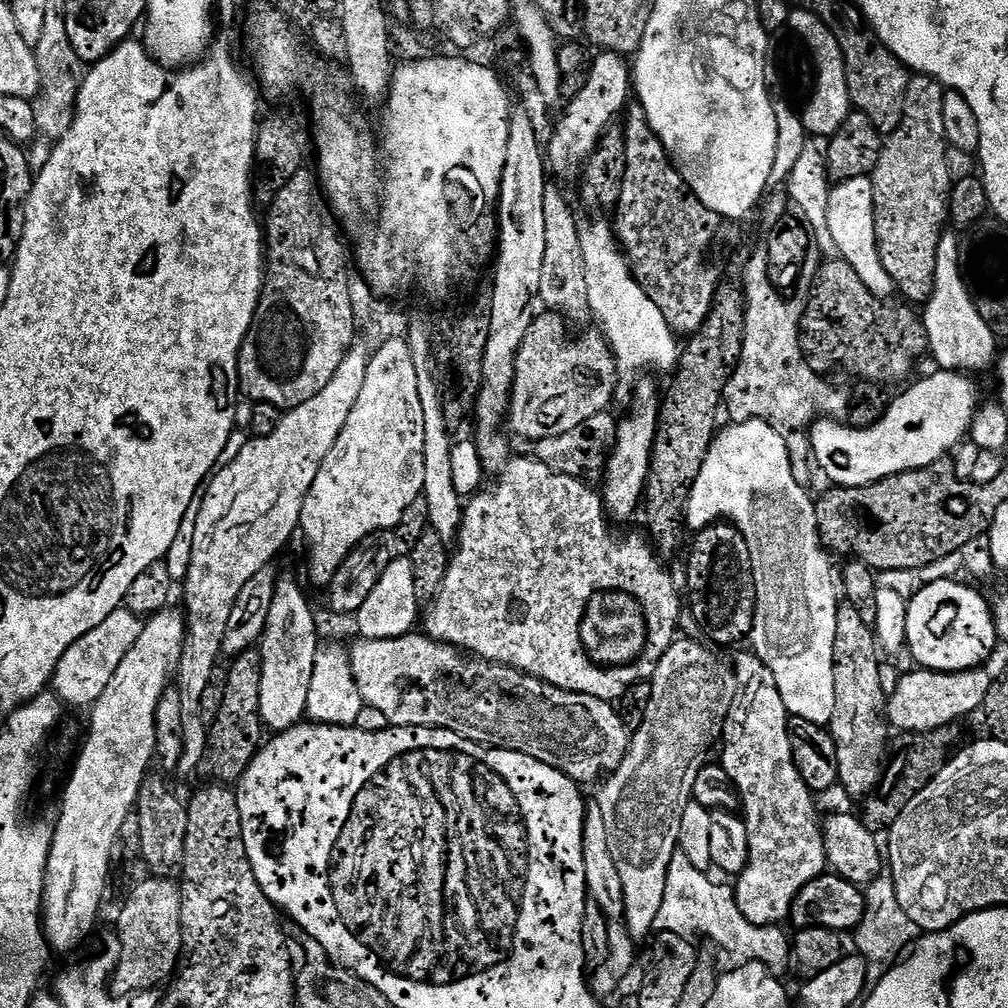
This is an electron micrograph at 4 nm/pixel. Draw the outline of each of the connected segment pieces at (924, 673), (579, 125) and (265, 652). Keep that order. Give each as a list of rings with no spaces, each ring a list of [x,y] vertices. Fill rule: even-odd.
[[[983,667],[967,668],[965,672],[933,672],[931,670],[913,670],[899,677],[897,689],[886,700],[886,720],[893,729],[905,732],[935,733],[944,730],[947,724],[968,716],[971,712],[979,713],[984,706],[984,699],[990,690],[994,676],[993,673],[984,672]]]
[[[618,52],[599,53],[600,57],[591,61],[588,69],[588,81],[586,86],[573,100],[567,101],[568,109],[564,117],[556,124],[556,133],[552,141],[546,144],[546,160],[556,172],[568,172],[572,167],[583,165],[596,148],[596,143],[605,132],[609,131],[612,119],[619,114],[630,100],[630,64],[623,55]]]
[[[277,575],[274,602],[266,617],[266,630],[260,635],[260,718],[265,729],[279,734],[301,723],[306,716],[306,698],[314,658],[322,640],[316,637],[316,616],[308,605],[308,596],[292,576]]]

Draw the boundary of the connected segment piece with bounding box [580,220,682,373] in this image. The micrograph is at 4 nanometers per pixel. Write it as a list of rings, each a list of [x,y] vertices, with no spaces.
[[[596,220],[593,224],[586,224],[586,222],[580,224],[580,249],[582,250],[582,262],[586,262],[586,294],[588,295],[588,311],[592,318],[596,318],[597,325],[602,326],[602,333],[604,339],[608,341],[609,346],[612,348],[612,353],[616,357],[617,365],[621,369],[624,368],[628,372],[632,372],[635,368],[657,368],[660,372],[671,373],[675,369],[676,365],[680,363],[680,353],[682,351],[681,345],[676,345],[678,341],[677,333],[672,331],[671,326],[666,322],[666,318],[662,314],[662,310],[658,310],[658,306],[654,306],[652,299],[642,290],[642,286],[632,276],[632,270],[628,267],[628,257],[624,255],[618,241],[616,234],[611,223],[608,224],[604,220]]]

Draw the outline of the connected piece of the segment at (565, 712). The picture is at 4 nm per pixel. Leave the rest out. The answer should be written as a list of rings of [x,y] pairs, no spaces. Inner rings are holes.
[[[409,634],[398,638],[386,638],[385,640],[365,640],[360,638],[357,639],[358,642],[353,648],[349,647],[347,649],[348,661],[354,674],[354,682],[362,694],[364,703],[382,710],[382,714],[386,714],[389,725],[397,728],[445,728],[451,732],[457,732],[462,738],[472,740],[475,744],[486,744],[493,748],[505,748],[511,752],[521,752],[546,766],[554,766],[554,770],[566,774],[581,786],[587,786],[591,780],[598,779],[597,781],[599,781],[605,774],[616,772],[618,766],[622,766],[622,758],[626,758],[628,753],[630,732],[624,726],[623,715],[609,701],[599,700],[590,694],[578,694],[570,690],[556,688],[544,680],[519,672],[517,668],[512,668],[509,664],[498,664],[494,660],[479,659],[467,651],[455,648],[453,644],[442,644],[439,640],[434,640],[427,634],[416,635]]]

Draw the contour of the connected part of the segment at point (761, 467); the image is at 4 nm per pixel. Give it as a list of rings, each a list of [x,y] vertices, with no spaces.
[[[741,420],[728,424],[729,428],[721,427],[712,439],[704,465],[698,474],[696,481],[692,483],[688,503],[686,505],[687,523],[695,526],[707,526],[717,523],[721,518],[731,522],[740,529],[740,533],[746,538],[746,546],[750,550],[750,562],[754,574],[754,586],[756,587],[756,613],[752,623],[752,635],[750,637],[751,651],[774,674],[774,682],[778,686],[778,694],[782,694],[782,702],[786,706],[789,717],[797,716],[806,722],[814,722],[821,726],[831,725],[834,714],[834,634],[836,633],[836,619],[838,618],[838,584],[832,581],[832,564],[829,553],[820,543],[820,534],[816,530],[816,505],[813,497],[808,497],[808,492],[796,481],[792,473],[792,456],[788,453],[789,441],[776,433],[765,420]]]

